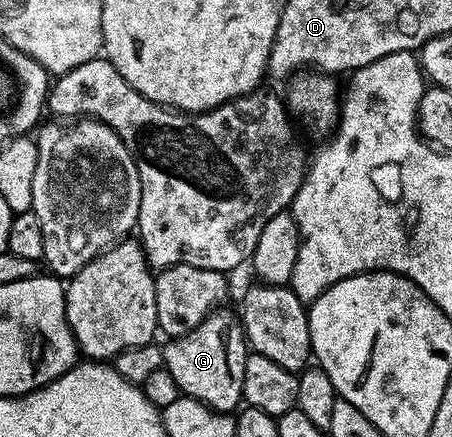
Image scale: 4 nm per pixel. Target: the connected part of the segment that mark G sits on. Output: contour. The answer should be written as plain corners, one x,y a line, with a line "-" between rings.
225,309
214,310
191,332
166,341
161,346
161,361
184,397
199,400
213,410
233,412
243,402
243,368
251,351
240,317

